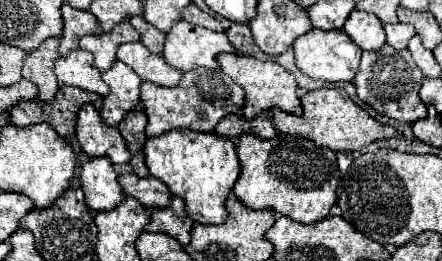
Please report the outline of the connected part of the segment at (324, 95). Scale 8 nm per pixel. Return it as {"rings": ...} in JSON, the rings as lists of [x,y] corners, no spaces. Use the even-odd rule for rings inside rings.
{"rings":[[[315,89],[309,91],[301,97],[303,105],[303,115],[291,115],[281,109],[271,111],[273,125],[279,133],[285,135],[295,135],[295,137],[305,137],[311,139],[319,147],[329,147],[333,151],[357,151],[367,147],[369,143],[391,139],[397,135],[397,131],[389,125],[383,125],[375,121],[365,109],[361,109],[357,103],[351,101],[351,97],[343,89]]]}

